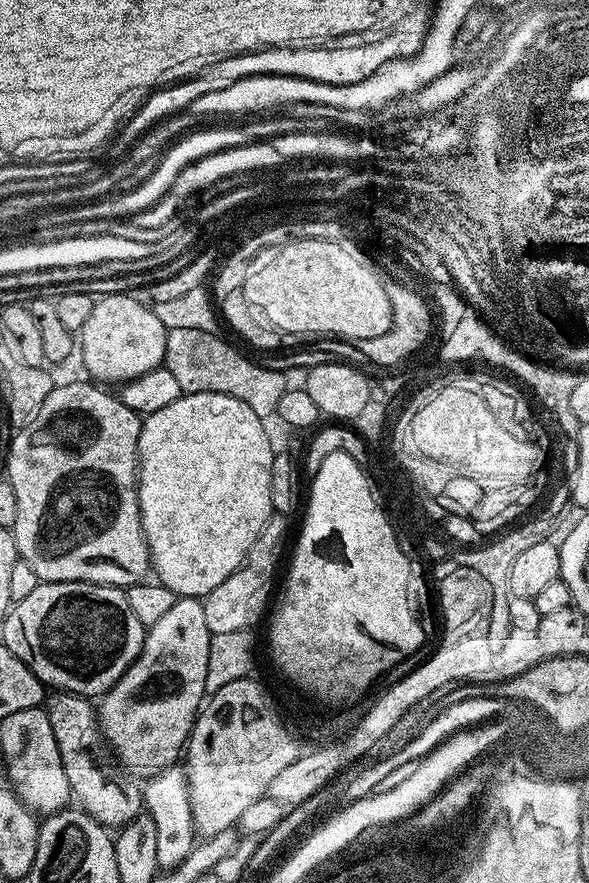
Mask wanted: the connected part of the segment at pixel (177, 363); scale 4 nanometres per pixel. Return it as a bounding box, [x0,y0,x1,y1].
[163,330,287,418]

